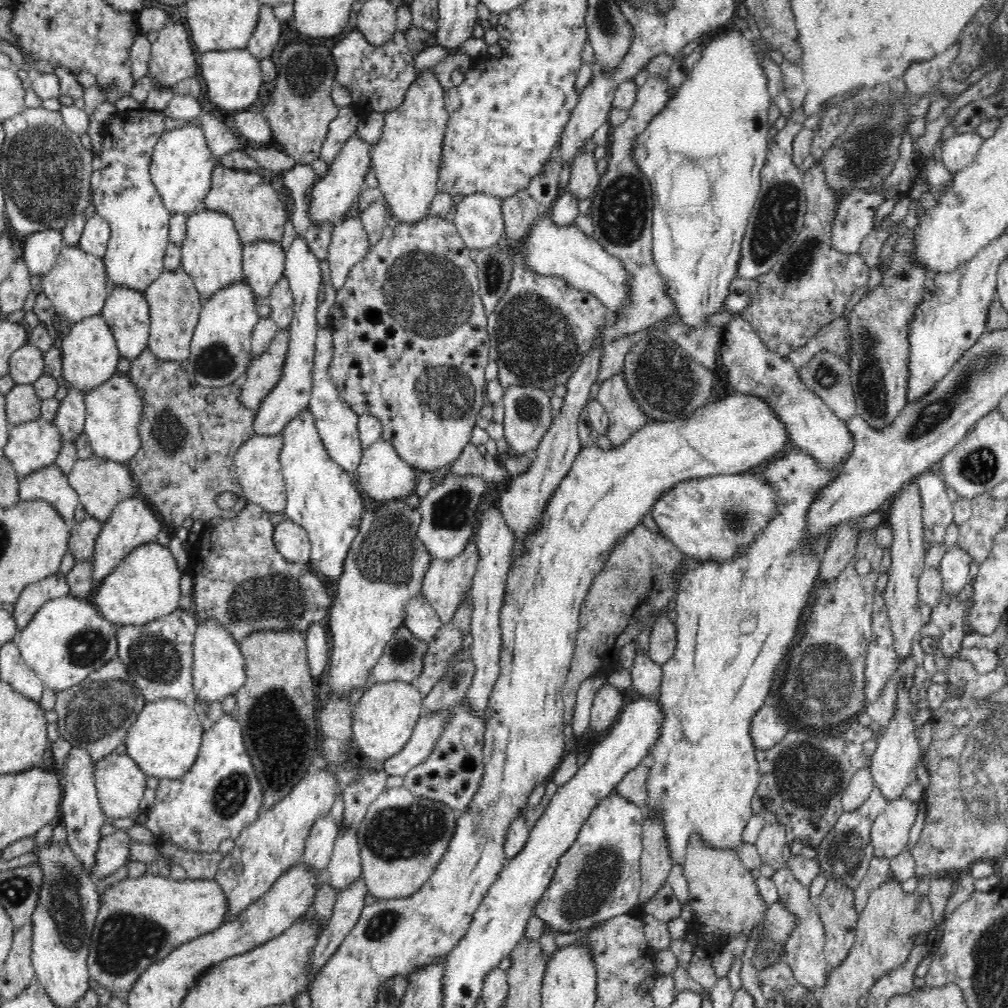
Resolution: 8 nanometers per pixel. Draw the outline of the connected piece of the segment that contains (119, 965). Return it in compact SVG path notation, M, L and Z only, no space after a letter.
M160 875L126 877L100 897L88 950L88 973L110 993L129 992L146 968L176 947L226 924L227 896L214 879L174 880Z

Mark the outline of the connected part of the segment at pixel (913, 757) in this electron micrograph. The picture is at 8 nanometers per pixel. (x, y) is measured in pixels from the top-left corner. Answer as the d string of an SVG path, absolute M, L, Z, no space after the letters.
M904 676L897 682L896 714L890 719L886 732L877 740L876 752L872 754L871 769L875 787L888 802L904 798L905 789L916 780L916 768L922 758L919 739L914 731L912 721L912 700L910 700L910 688L914 686L912 677Z

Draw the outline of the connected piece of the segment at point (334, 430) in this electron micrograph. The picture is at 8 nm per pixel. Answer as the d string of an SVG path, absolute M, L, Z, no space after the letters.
M319 328L315 342L312 392L308 408L314 416L316 428L328 454L342 469L355 476L363 455L358 432L359 415L342 399L336 383L332 383L332 379L330 379L328 368L332 362L332 355L334 355L334 348L331 331L328 328Z

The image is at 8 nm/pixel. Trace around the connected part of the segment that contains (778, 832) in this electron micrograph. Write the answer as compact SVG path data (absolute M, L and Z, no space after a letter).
M779 823L767 824L755 841L761 862L772 866L775 870L785 867L785 861L782 857L785 844L787 844L786 830Z

